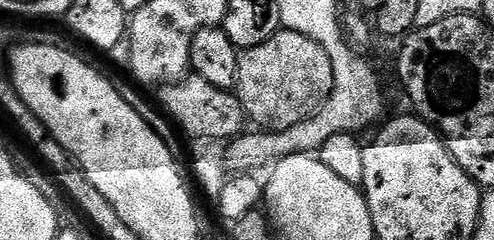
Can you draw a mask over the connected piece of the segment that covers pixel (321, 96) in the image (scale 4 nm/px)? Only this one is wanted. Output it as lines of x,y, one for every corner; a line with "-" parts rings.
279,30
262,45
245,47
240,51
238,61
238,77
234,93
240,99
245,116
252,119
257,128
265,131
281,131
290,129
290,125
298,125
314,114
330,97
334,89
334,65
330,65
330,57
326,57
326,49
318,45
318,41
310,41
310,37
302,37
302,33

